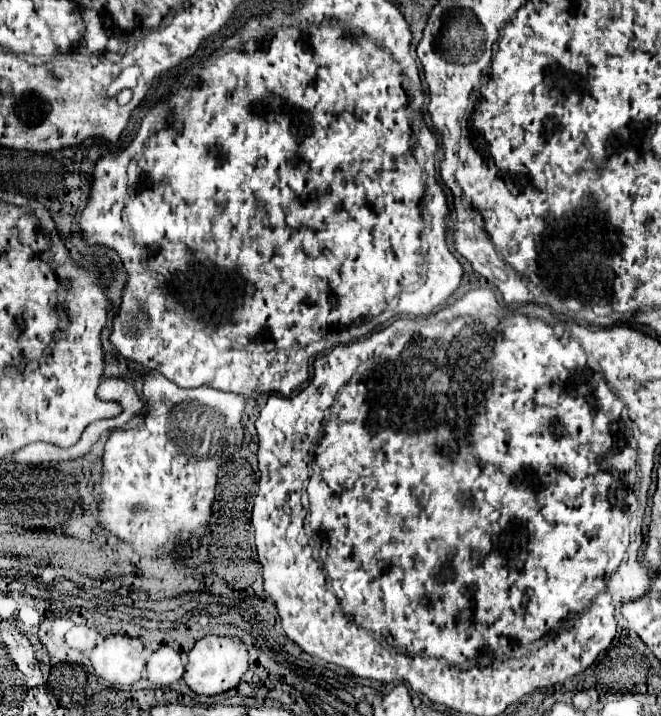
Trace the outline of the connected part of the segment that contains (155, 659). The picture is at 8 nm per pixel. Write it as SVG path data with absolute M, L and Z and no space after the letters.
M162 646L148 658L146 672L148 672L148 680L154 686L166 686L182 678L184 666L176 650L172 650L170 646Z

